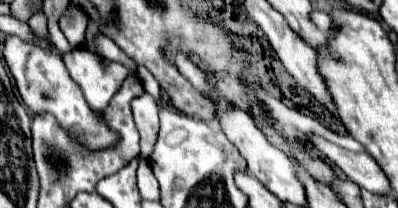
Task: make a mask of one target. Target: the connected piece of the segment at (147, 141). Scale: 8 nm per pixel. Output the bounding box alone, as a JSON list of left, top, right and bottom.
[131,94,159,158]

